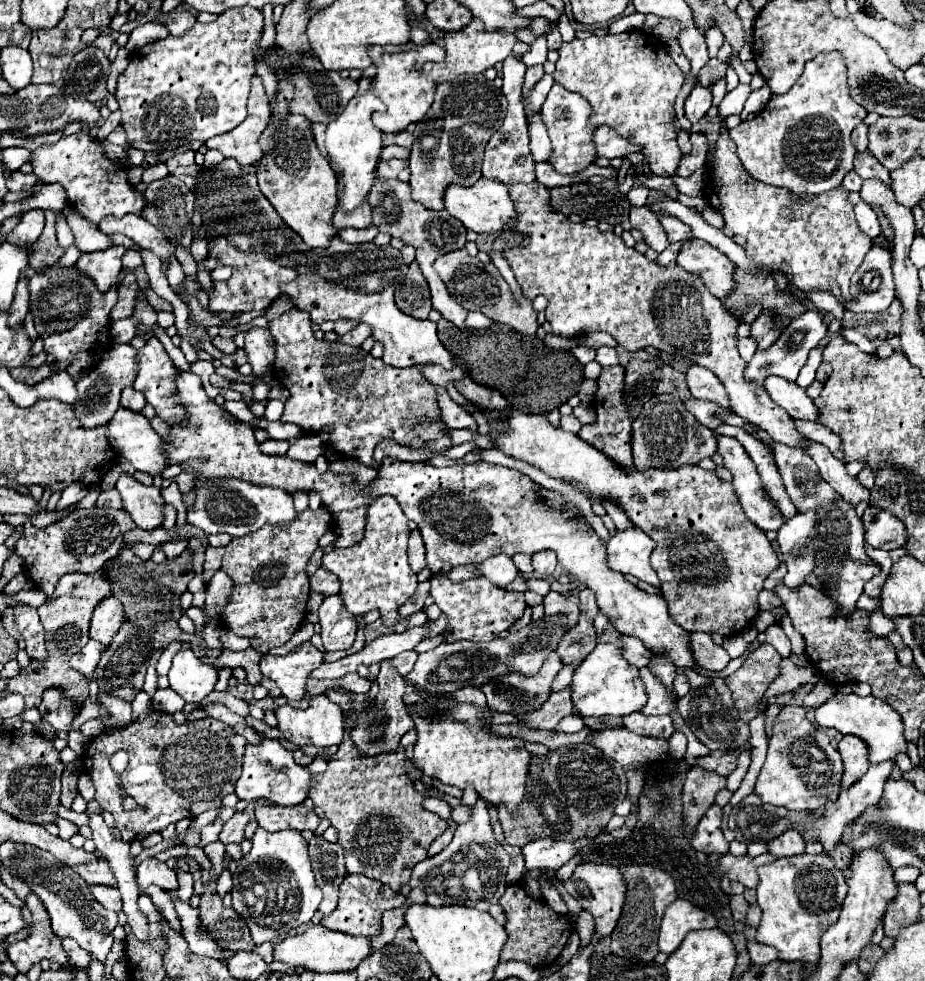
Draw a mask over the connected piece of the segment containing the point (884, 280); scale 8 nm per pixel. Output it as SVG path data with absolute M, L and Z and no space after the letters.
M873 246L867 252L859 270L851 278L851 296L855 298L855 312L877 314L889 308L895 298L889 250Z

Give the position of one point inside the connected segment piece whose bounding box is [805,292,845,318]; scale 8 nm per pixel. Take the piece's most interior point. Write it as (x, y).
(825, 302)

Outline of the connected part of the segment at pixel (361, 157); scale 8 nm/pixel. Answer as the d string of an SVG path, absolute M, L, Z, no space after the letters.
M367 90L365 94L357 94L355 98L351 98L351 102L341 112L341 116L327 126L325 150L329 160L341 170L341 176L343 176L343 190L339 196L339 208L343 212L351 212L365 202L375 178L373 170L377 166L381 148L383 148L381 144L383 134L371 122L371 114L375 110L385 110L385 106L371 90Z

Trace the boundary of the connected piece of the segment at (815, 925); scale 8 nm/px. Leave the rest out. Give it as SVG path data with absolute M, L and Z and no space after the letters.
M799 854L793 858L777 858L757 868L757 904L763 910L757 928L757 942L777 948L785 962L819 962L819 940L823 932L839 918L841 904L847 894L843 872L835 868L827 854Z

